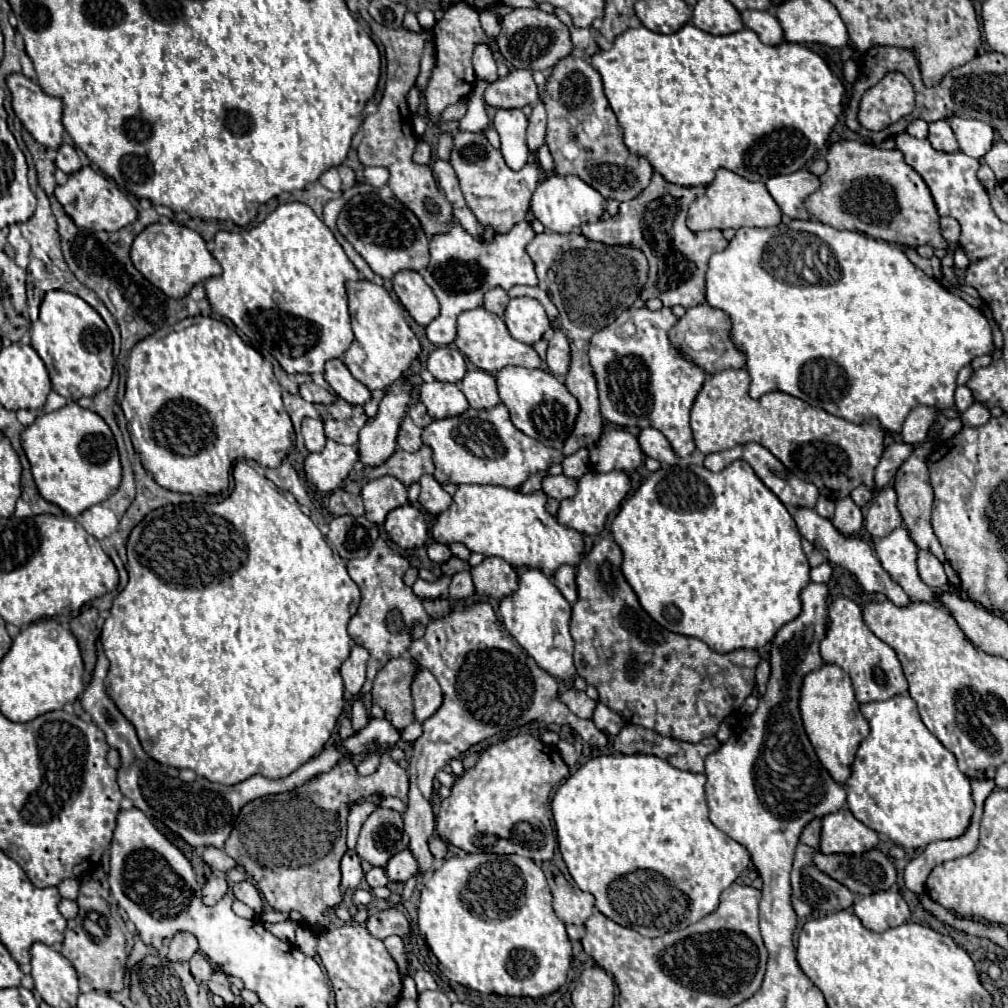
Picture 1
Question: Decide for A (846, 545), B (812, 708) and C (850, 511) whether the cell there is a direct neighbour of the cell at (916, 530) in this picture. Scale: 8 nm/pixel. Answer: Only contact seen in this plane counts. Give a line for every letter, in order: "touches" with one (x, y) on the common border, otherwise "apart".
A: apart
B: apart
C: apart

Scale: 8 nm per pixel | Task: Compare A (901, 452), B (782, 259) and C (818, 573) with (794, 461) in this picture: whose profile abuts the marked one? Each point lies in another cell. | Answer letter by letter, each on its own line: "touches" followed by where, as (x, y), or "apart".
A: touches (876, 466)
B: touches (809, 404)
C: apart

